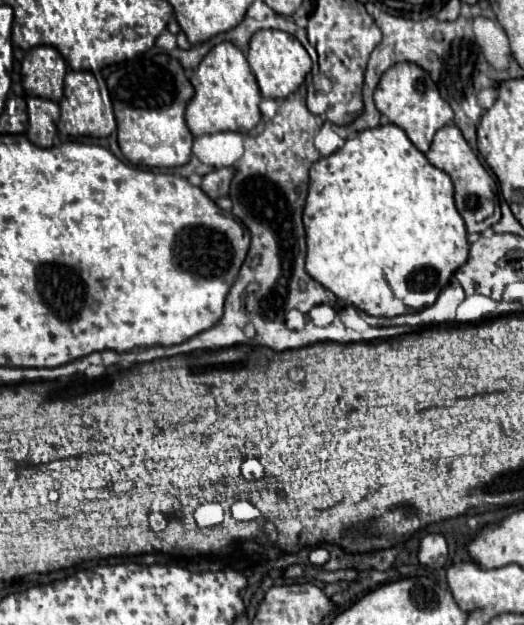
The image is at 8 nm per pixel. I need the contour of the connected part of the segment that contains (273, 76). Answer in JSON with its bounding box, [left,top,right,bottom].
[248,29,312,99]

